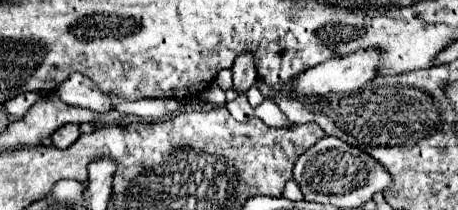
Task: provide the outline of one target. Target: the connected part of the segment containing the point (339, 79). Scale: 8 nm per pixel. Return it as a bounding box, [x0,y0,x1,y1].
[294,47,382,95]

